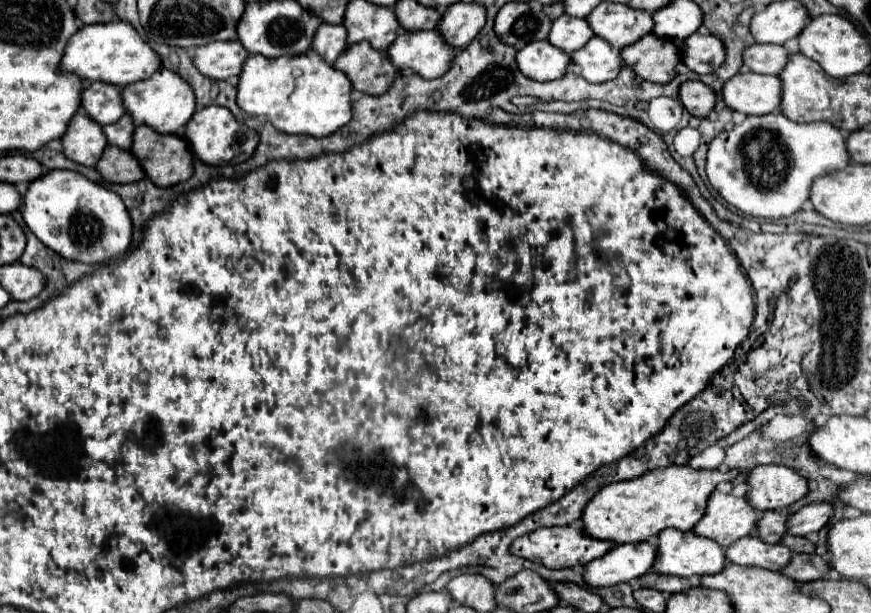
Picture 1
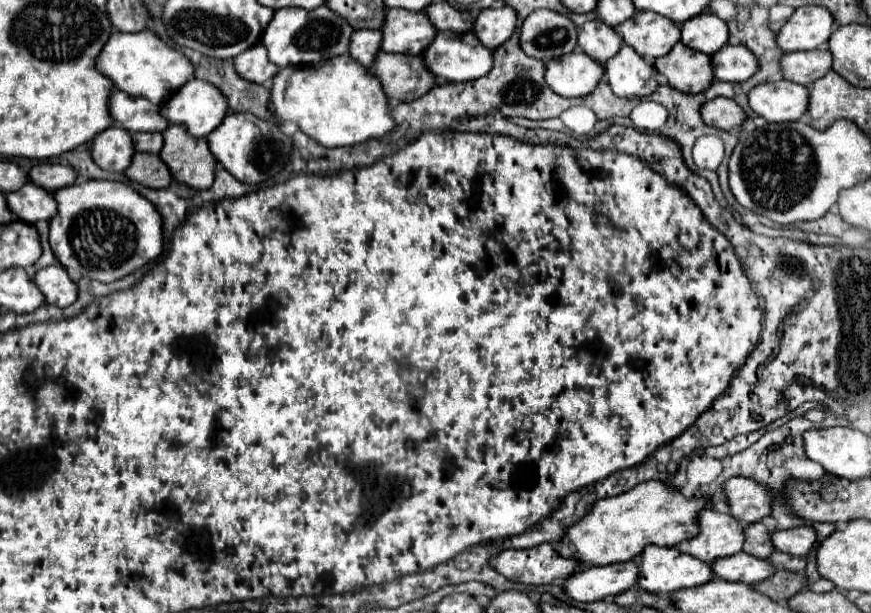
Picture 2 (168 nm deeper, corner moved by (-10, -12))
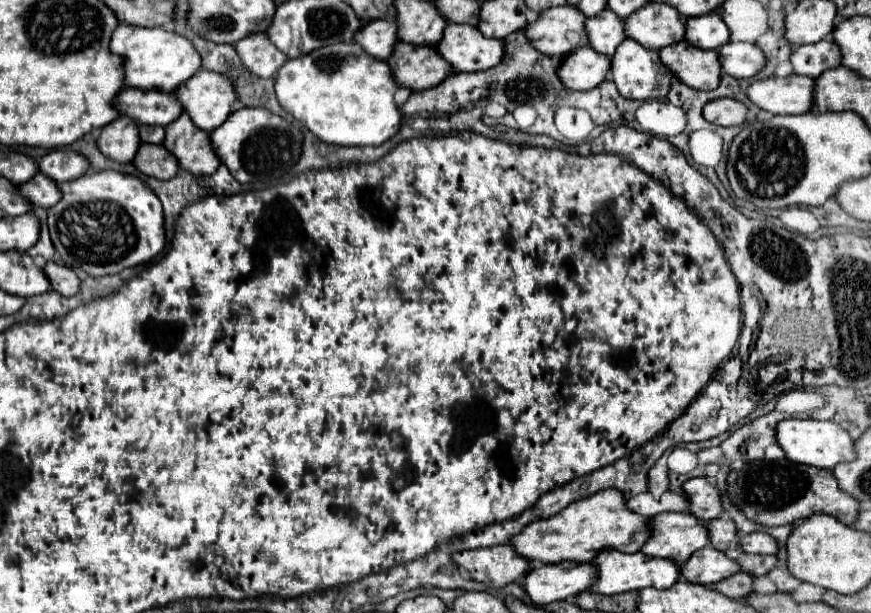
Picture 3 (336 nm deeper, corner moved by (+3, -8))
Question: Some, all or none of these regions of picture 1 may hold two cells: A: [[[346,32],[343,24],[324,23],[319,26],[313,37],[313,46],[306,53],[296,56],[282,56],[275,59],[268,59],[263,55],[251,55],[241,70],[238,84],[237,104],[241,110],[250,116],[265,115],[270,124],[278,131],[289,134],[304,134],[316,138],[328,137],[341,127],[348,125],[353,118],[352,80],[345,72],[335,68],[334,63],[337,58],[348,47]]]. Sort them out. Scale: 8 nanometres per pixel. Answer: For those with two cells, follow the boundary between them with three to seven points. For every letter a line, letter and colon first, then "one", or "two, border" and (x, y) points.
A: two, border (312, 47), (327, 62), (333, 65)

